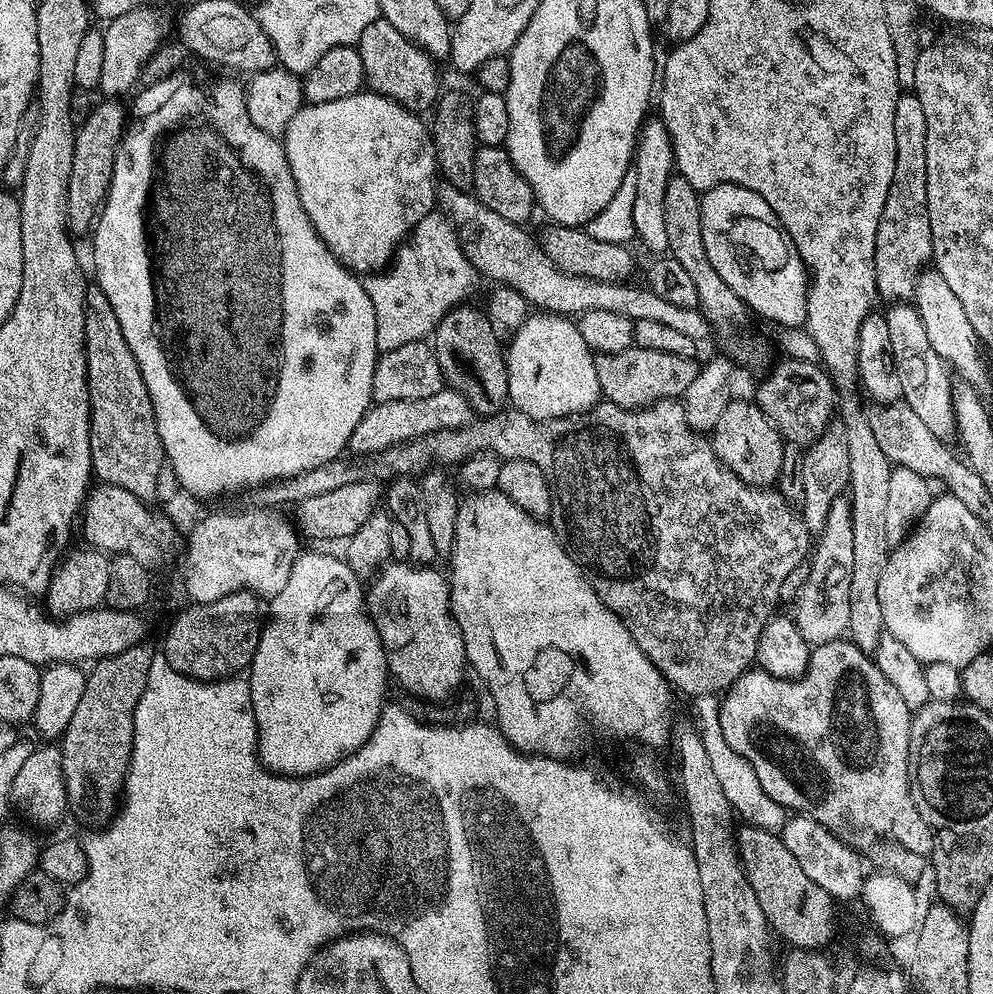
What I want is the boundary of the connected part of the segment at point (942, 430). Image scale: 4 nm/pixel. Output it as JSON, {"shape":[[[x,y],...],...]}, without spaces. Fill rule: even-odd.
{"shape":[[[896,302],[883,313],[890,330],[890,350],[894,358],[894,370],[898,370],[898,382],[902,382],[902,400],[908,403],[922,418],[923,424],[934,434],[934,438],[948,442],[955,437],[956,419],[952,410],[952,385],[949,365],[945,364],[930,346],[926,326],[918,314],[915,303]]]}

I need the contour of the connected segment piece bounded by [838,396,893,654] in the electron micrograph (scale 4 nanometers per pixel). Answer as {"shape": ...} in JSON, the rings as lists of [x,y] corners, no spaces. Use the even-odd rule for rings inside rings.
{"shape":[[[852,396],[846,397],[845,400],[843,397],[839,401],[838,408],[841,413],[845,412],[842,423],[852,471],[850,503],[854,530],[854,567],[850,574],[850,622],[847,635],[862,651],[872,654],[878,646],[878,638],[885,632],[882,606],[878,606],[878,581],[882,578],[882,570],[886,570],[890,551],[886,514],[893,465],[889,463],[886,454],[878,448],[867,415],[862,410],[860,413],[859,402]]]}

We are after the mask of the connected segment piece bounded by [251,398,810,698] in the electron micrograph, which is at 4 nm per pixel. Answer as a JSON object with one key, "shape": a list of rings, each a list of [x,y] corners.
{"shape":[[[665,398],[649,404],[647,408],[623,408],[617,404],[597,402],[593,408],[580,412],[577,416],[566,416],[563,420],[535,420],[526,414],[515,410],[496,412],[492,416],[477,419],[475,423],[467,428],[451,428],[445,432],[426,434],[422,438],[407,440],[404,444],[395,444],[372,456],[361,456],[359,458],[341,458],[322,462],[322,466],[314,466],[314,470],[306,470],[297,476],[291,476],[286,480],[274,480],[270,484],[262,484],[251,493],[253,505],[262,508],[281,509],[282,504],[298,506],[306,498],[318,498],[322,494],[330,494],[330,490],[339,490],[341,486],[350,486],[350,482],[359,480],[374,480],[377,482],[388,482],[393,478],[412,478],[421,472],[427,472],[433,466],[449,466],[456,464],[459,460],[471,461],[476,452],[493,452],[499,456],[501,461],[521,460],[522,462],[534,462],[538,470],[548,483],[548,489],[552,495],[552,515],[550,517],[550,528],[555,532],[560,543],[570,554],[570,558],[584,571],[592,589],[598,594],[598,598],[630,630],[634,642],[650,658],[650,662],[668,680],[669,685],[677,693],[685,692],[688,696],[699,698],[712,696],[727,690],[736,679],[744,672],[753,667],[758,650],[758,638],[766,626],[766,622],[777,615],[776,604],[781,603],[780,591],[782,581],[786,574],[794,570],[794,566],[805,563],[810,552],[810,533],[804,525],[804,517],[793,505],[787,504],[782,494],[771,487],[760,487],[755,484],[742,482],[732,473],[722,461],[714,454],[711,439],[707,435],[695,432],[686,422],[684,405],[679,399]]]}

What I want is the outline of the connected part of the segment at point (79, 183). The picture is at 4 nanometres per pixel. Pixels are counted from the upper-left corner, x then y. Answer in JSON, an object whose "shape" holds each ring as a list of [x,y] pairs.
{"shape":[[[108,98],[91,109],[89,118],[76,128],[74,142],[74,162],[70,162],[70,182],[66,190],[66,210],[68,211],[68,230],[79,238],[84,231],[91,229],[98,219],[98,213],[108,194],[112,181],[112,171],[116,152],[120,149],[120,138],[126,127],[126,108],[116,98]]]}

